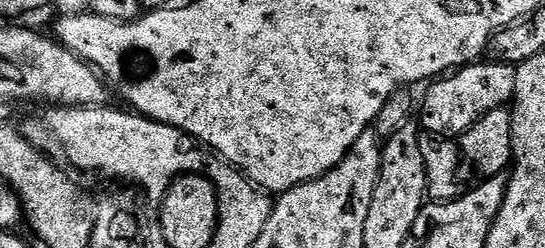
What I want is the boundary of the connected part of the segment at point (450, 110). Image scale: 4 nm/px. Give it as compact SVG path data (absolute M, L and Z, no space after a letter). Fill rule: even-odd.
M474 62L466 64L428 85L425 97L419 100L419 124L429 134L460 134L465 132L483 114L496 108L506 107L513 99L516 67L504 62ZM454 132L454 133L453 133Z

